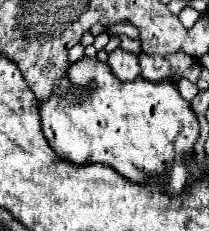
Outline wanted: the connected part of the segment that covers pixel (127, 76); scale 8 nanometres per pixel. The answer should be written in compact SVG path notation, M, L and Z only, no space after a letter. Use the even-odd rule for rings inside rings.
M116 48L114 52L108 54L108 66L118 80L132 80L138 78L140 74L138 58L130 52L124 52L122 48Z

